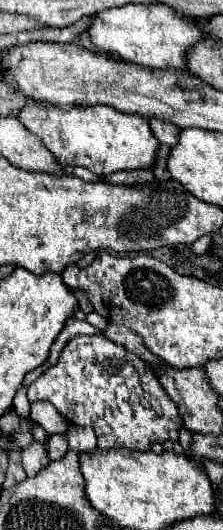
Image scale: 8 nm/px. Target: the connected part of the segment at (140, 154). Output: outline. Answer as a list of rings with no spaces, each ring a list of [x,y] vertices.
[[[28,102],[28,104],[24,104],[24,108],[20,108],[18,120],[24,124],[26,130],[30,130],[34,136],[38,136],[42,140],[42,144],[54,154],[56,162],[66,170],[72,170],[74,166],[84,166],[98,176],[108,176],[108,174],[120,172],[120,170],[150,168],[154,164],[156,150],[158,150],[158,140],[152,136],[146,118],[118,112],[112,106],[88,106],[88,108],[64,110],[64,108],[50,106],[50,104],[46,106],[46,104],[38,104],[38,102]]]

